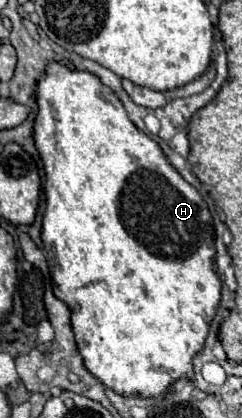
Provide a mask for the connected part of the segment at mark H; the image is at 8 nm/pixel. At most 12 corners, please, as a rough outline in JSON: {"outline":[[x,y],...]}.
{"outline":[[91,72],[37,82],[43,246],[85,368],[193,378],[213,216]]}

